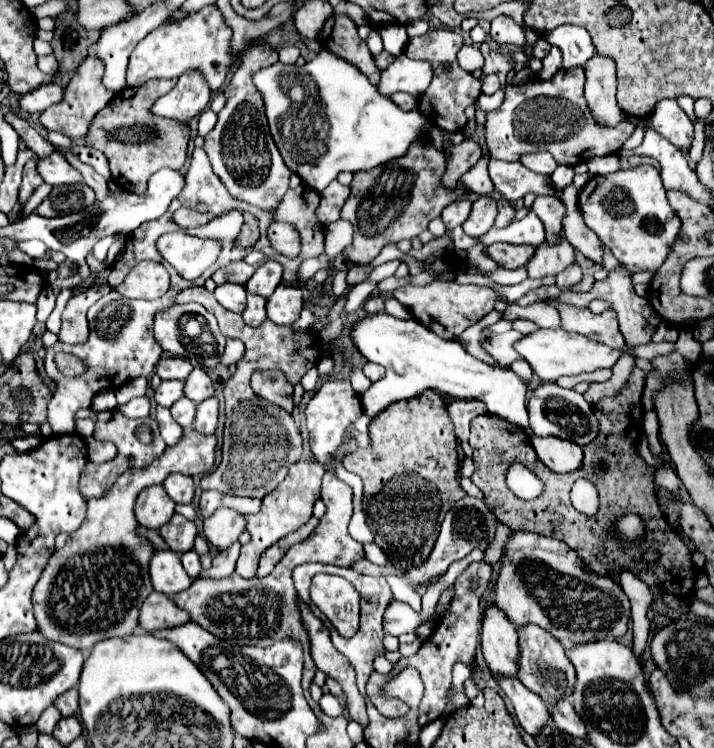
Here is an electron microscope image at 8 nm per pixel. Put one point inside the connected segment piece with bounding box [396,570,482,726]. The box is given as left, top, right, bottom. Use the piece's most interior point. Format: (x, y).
(461, 626)

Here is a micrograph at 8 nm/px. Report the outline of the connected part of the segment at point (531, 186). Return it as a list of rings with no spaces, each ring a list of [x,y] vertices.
[[[490,158],[488,172],[494,182],[494,188],[512,204],[516,200],[524,198],[526,192],[546,194],[546,196],[556,196],[556,198],[560,198],[560,194],[562,194],[562,190],[554,188],[550,176],[530,172],[522,164],[514,168],[514,164],[510,164],[510,162]]]

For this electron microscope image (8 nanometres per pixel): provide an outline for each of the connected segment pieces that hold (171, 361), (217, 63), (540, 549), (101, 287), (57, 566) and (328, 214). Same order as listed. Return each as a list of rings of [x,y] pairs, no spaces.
[[[162,358],[156,364],[156,374],[162,380],[186,380],[186,376],[192,372],[192,364],[184,358]]]
[[[216,4],[204,6],[202,10],[188,14],[188,18],[184,18],[182,22],[162,24],[160,28],[152,30],[146,38],[142,38],[140,44],[136,44],[128,62],[126,86],[140,88],[144,82],[152,78],[178,78],[184,72],[198,70],[204,76],[208,88],[216,92],[224,84],[226,72],[234,62],[228,54],[230,36],[232,30],[224,22],[222,12]]]
[[[514,532],[506,542],[504,554],[500,558],[500,574],[494,592],[496,606],[502,608],[514,624],[538,624],[558,640],[570,640],[574,644],[602,638],[618,640],[628,630],[630,602],[622,588],[612,578],[602,578],[590,568],[584,568],[576,552],[572,552],[564,542],[556,538],[544,538],[534,532]]]
[[[92,284],[86,292],[76,294],[68,300],[68,304],[64,308],[64,314],[62,314],[62,328],[58,332],[60,342],[66,342],[66,344],[86,342],[86,338],[88,338],[86,312],[106,292],[108,292],[106,284]]]
[[[184,430],[180,444],[182,446],[168,446],[164,454],[146,468],[126,470],[102,498],[88,500],[84,524],[68,536],[62,550],[54,552],[32,592],[38,630],[48,640],[88,654],[100,640],[134,634],[140,604],[152,592],[148,562],[154,554],[154,548],[134,534],[138,524],[134,518],[134,500],[142,488],[162,484],[170,472],[202,476],[212,470],[216,460],[216,434]]]
[[[332,180],[328,188],[320,194],[320,206],[316,210],[316,216],[322,224],[336,222],[340,218],[340,208],[344,206],[346,198],[350,196],[350,188],[342,186],[338,180]]]

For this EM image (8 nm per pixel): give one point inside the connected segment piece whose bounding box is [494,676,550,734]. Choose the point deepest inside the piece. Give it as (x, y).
(532, 714)

